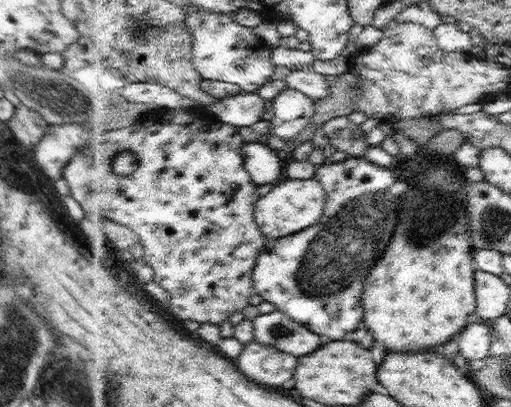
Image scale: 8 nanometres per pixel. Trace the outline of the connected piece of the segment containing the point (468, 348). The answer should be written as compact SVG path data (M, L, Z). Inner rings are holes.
M472 323L462 332L462 354L470 360L485 360L492 356L493 327L486 323Z

